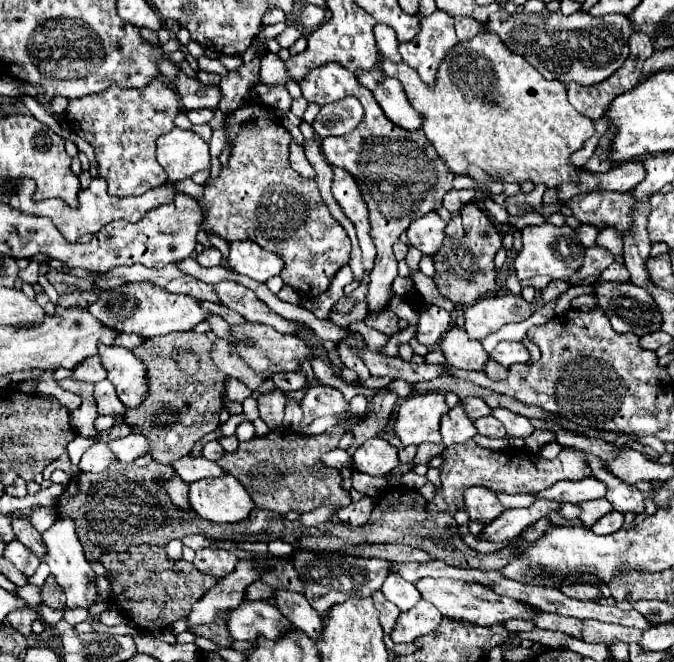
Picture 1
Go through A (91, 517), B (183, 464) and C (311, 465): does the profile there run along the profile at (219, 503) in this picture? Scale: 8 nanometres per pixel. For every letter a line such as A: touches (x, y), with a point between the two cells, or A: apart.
A: touches (204, 518)
B: touches (207, 478)
C: touches (243, 488)

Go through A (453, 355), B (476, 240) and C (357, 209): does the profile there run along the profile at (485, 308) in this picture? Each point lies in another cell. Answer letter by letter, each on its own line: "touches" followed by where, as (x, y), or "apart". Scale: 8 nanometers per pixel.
A: touches (469, 336)
B: touches (478, 300)
C: apart

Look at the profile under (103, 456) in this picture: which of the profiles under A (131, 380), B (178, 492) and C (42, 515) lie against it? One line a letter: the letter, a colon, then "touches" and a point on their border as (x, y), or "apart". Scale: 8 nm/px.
A: apart
B: apart
C: apart

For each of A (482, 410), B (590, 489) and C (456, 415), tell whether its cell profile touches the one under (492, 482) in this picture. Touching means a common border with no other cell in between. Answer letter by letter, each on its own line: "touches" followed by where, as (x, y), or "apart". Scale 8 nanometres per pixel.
A: apart
B: touches (562, 480)
C: touches (460, 442)

